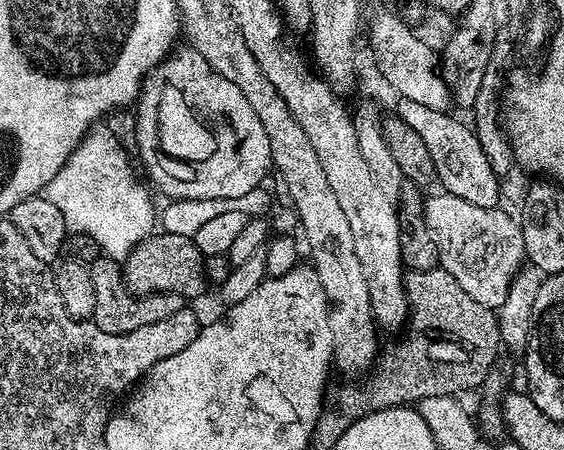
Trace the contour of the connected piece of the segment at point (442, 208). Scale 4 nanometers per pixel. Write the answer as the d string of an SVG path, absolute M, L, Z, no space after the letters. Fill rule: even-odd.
M448 193L440 194L433 195L426 201L426 224L424 223L428 233L433 236L435 245L438 246L439 266L447 273L451 273L451 277L455 277L463 293L479 301L479 305L494 309L501 307L507 297L509 287L513 284L513 279L527 263L521 223L513 220L507 212L501 211L500 206L480 207L463 201L463 197L455 197Z

